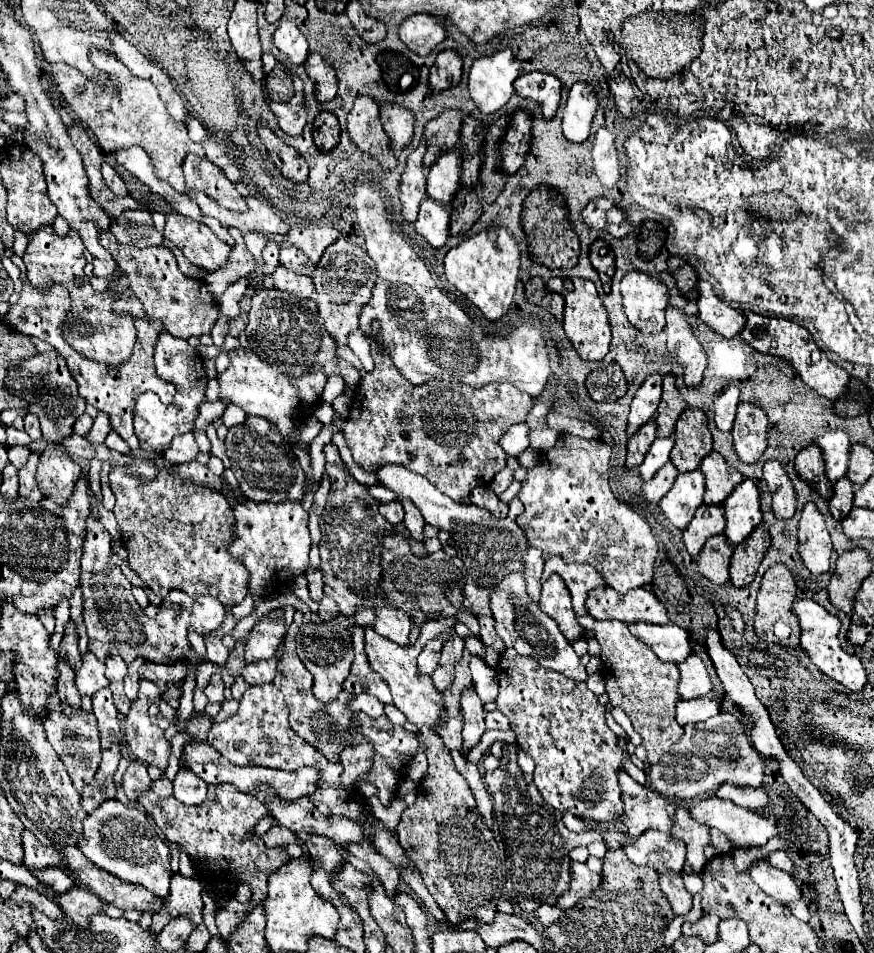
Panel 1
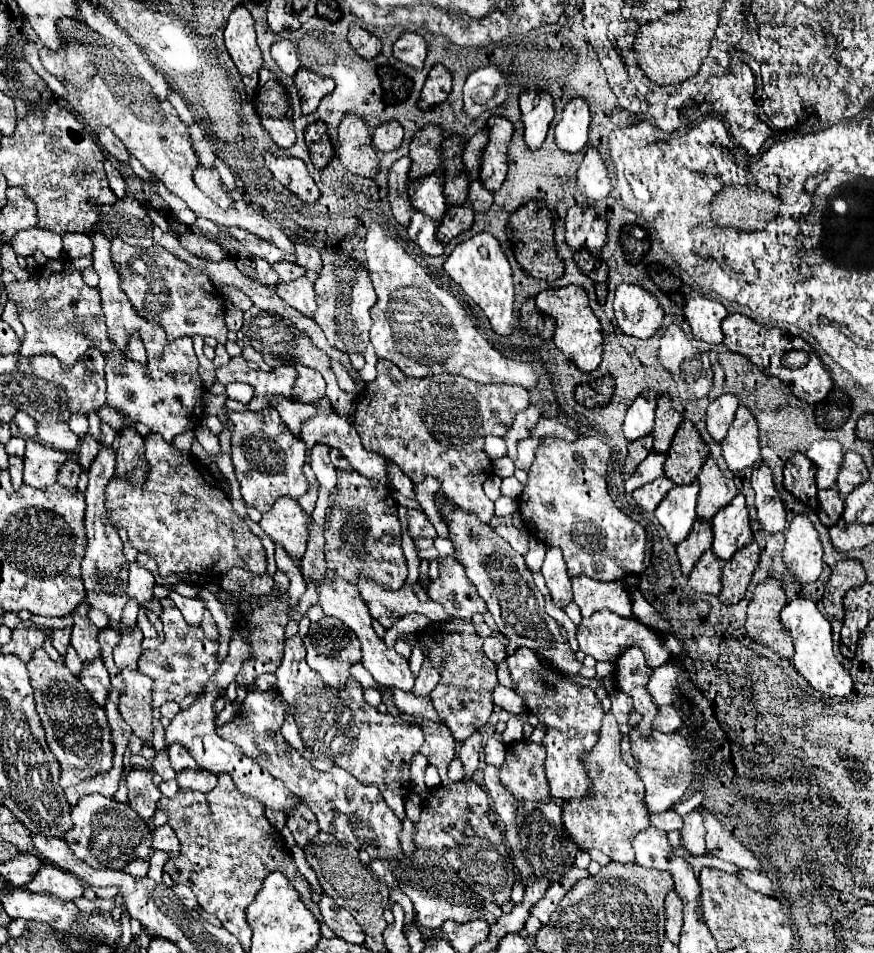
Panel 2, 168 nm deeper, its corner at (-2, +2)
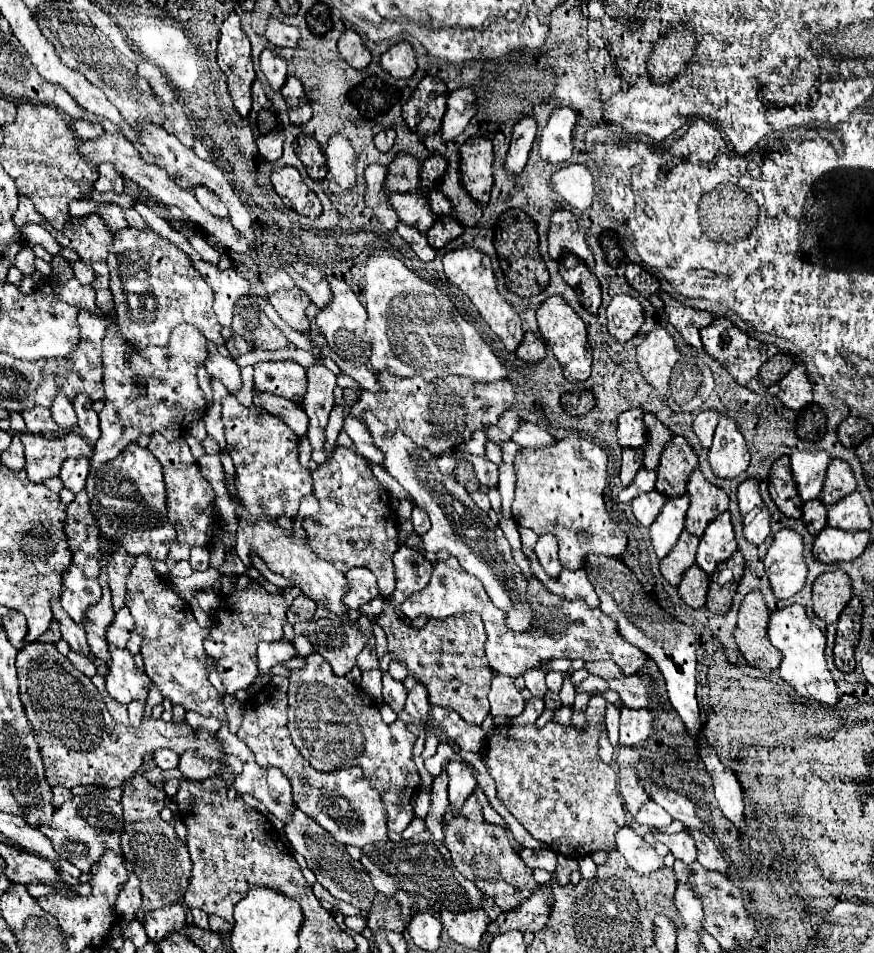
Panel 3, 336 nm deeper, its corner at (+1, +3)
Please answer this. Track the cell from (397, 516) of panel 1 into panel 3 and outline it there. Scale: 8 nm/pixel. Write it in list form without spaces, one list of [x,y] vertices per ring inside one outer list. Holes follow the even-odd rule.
[[[415,507],[415,509],[413,509],[413,513],[411,513],[411,521],[413,521],[415,531],[417,531],[419,535],[423,535],[423,533],[429,531],[429,515],[427,515],[421,507]]]

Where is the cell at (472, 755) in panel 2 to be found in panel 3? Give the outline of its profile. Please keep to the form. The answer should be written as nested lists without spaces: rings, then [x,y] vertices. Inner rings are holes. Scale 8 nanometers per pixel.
[[[451,761],[447,765],[447,775],[449,775],[449,807],[457,811],[459,807],[463,807],[465,799],[473,793],[477,781],[473,777],[473,767],[469,763]]]

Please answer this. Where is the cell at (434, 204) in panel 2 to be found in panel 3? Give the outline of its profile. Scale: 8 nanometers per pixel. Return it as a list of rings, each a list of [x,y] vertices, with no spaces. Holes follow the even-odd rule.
[[[421,191],[417,193],[393,193],[389,197],[391,207],[397,211],[399,221],[427,233],[431,223],[435,221],[435,217],[431,215],[431,209],[427,207],[427,199],[421,195]]]

